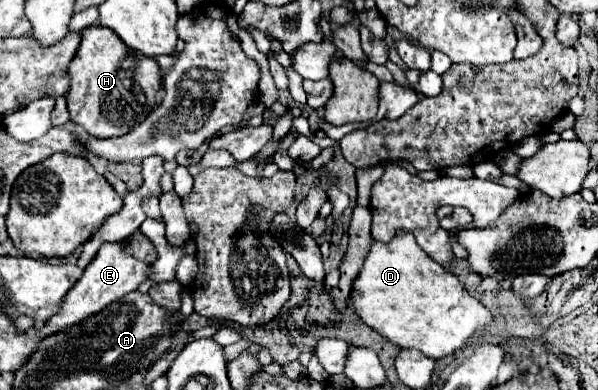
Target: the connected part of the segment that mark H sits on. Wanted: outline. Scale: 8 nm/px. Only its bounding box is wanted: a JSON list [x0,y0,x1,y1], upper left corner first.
[67,26,161,138]

